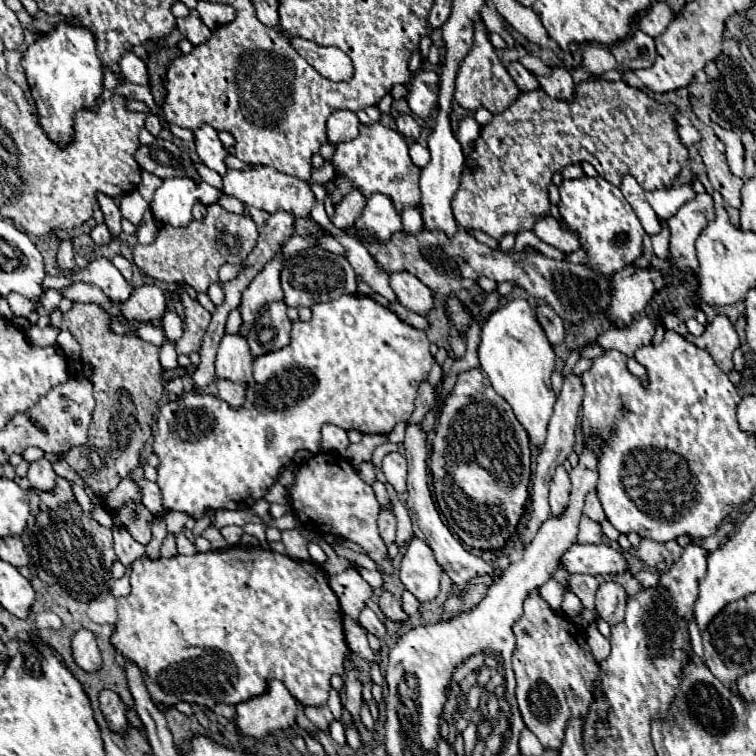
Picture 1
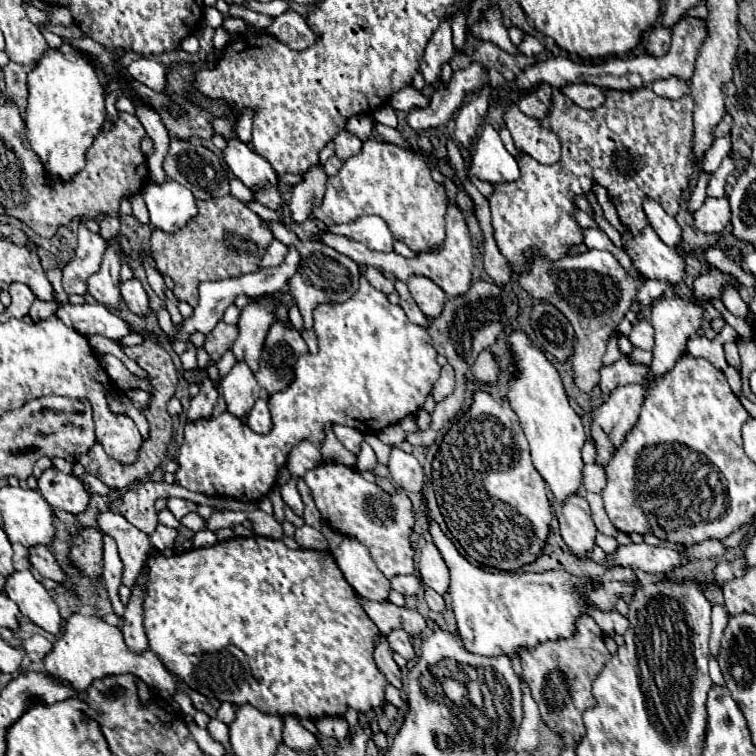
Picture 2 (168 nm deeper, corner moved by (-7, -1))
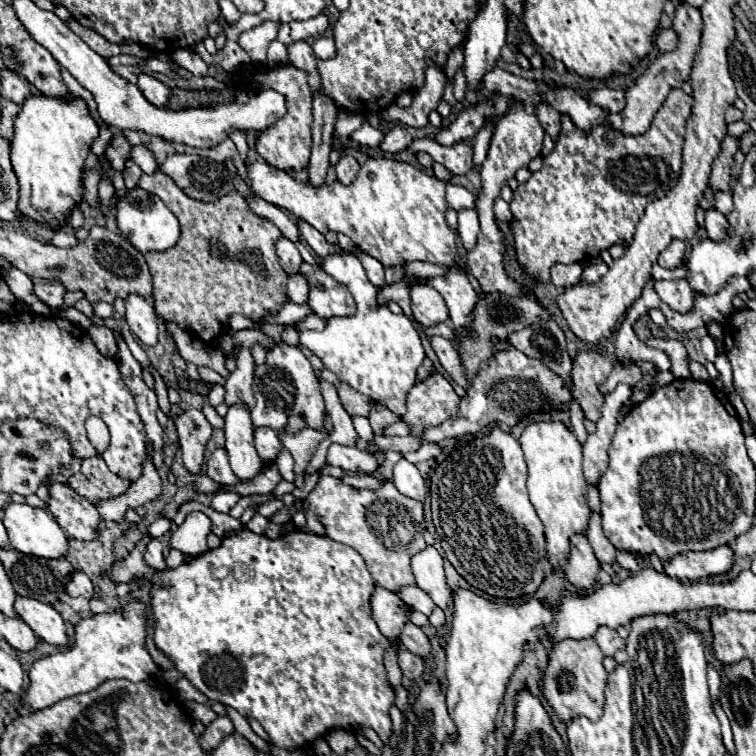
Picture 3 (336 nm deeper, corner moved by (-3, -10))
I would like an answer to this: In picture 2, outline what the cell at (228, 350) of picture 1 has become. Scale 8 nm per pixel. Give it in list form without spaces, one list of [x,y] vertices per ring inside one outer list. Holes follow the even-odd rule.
[[[236,361],[230,373],[222,379],[222,395],[228,403],[228,411],[244,421],[244,413],[248,413],[256,403],[256,397],[260,397],[260,385],[244,361]]]

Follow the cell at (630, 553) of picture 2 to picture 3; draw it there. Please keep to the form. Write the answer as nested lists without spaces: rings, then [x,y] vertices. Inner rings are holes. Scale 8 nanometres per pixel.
[[[720,546],[708,552],[684,552],[664,564],[668,576],[678,580],[704,580],[716,574],[726,574],[734,566],[734,550],[730,546]]]

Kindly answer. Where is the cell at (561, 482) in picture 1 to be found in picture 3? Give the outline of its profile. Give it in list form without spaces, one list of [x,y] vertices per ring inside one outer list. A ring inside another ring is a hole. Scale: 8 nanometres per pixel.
[[[576,534],[576,538],[572,538],[572,546],[570,546],[570,560],[564,568],[566,578],[574,584],[574,588],[590,590],[596,586],[598,570],[600,570],[600,564],[596,562],[596,556],[592,554],[592,548],[590,548],[586,536]]]

